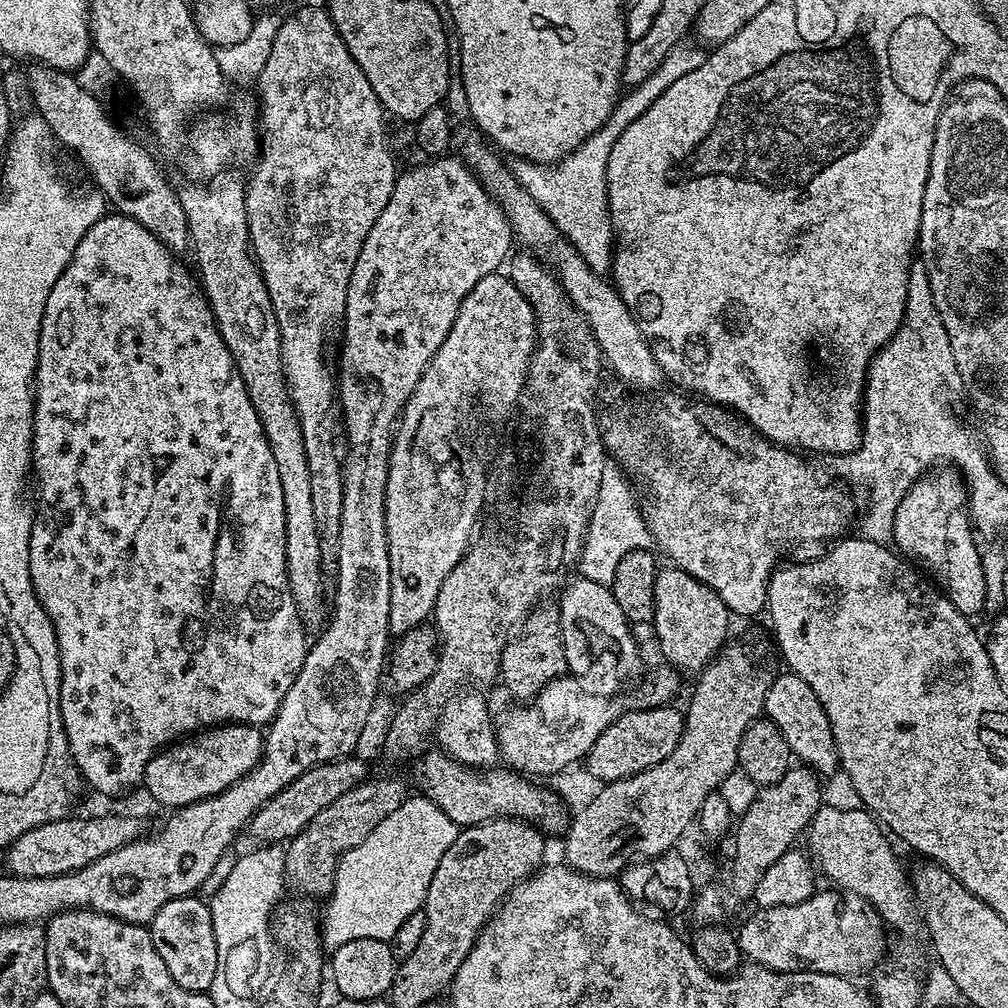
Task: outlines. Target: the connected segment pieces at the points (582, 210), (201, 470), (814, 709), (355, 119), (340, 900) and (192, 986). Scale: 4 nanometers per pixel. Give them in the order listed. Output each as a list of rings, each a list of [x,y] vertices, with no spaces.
[[[691,42],[674,46],[670,54],[666,54],[662,66],[650,74],[642,82],[631,85],[617,99],[610,118],[592,134],[582,146],[578,146],[569,154],[563,156],[555,164],[535,164],[532,160],[522,160],[518,156],[508,156],[506,163],[509,173],[517,179],[527,194],[537,203],[552,220],[561,235],[576,248],[588,267],[604,274],[612,267],[614,251],[614,233],[612,219],[608,213],[608,183],[606,182],[606,162],[610,162],[610,150],[614,150],[614,142],[622,135],[622,130],[634,122],[640,114],[646,114],[650,106],[663,92],[690,74],[690,70],[698,70],[702,66],[706,52],[703,47],[695,48]]]
[[[105,214],[105,216],[104,216],[104,217],[102,217],[102,219],[100,219],[100,220],[99,220],[99,221],[98,221],[98,222],[94,222],[94,226],[90,226],[90,230],[86,230],[86,234],[85,234],[85,235],[84,235],[84,237],[83,237],[83,238],[82,238],[82,242],[78,242],[78,246],[77,246],[77,247],[76,247],[76,249],[75,249],[75,250],[74,250],[74,254],[73,254],[73,255],[72,255],[72,257],[71,257],[71,258],[70,258],[70,262],[69,262],[69,263],[68,263],[68,265],[67,265],[67,266],[66,266],[66,270],[62,270],[62,274],[61,274],[61,275],[60,275],[60,277],[59,277],[59,278],[58,278],[58,282],[54,282],[54,290],[50,290],[50,298],[46,298],[46,310],[45,310],[45,311],[44,311],[44,313],[43,313],[43,314],[42,314],[42,330],[41,330],[41,331],[40,331],[40,337],[39,337],[39,338],[38,338],[38,362],[37,362],[37,363],[36,363],[36,378],[35,378],[35,381],[34,381],[34,399],[33,399],[33,401],[32,401],[32,463],[31,463],[31,465],[30,465],[30,472],[31,472],[31,475],[32,475],[32,476],[33,476],[33,477],[34,477],[34,480],[35,480],[35,476],[36,476],[36,504],[35,504],[35,500],[34,500],[34,515],[33,515],[33,518],[32,518],[32,529],[31,529],[31,530],[30,530],[30,578],[31,578],[31,579],[32,579],[32,585],[33,585],[33,586],[34,586],[34,594],[35,594],[35,595],[36,595],[36,597],[37,597],[37,598],[38,598],[38,602],[39,602],[39,603],[40,603],[40,605],[41,605],[41,606],[42,606],[42,610],[46,610],[46,614],[47,614],[47,615],[48,615],[48,617],[49,617],[49,618],[50,618],[50,622],[51,622],[51,623],[52,623],[52,625],[53,625],[53,626],[54,626],[54,634],[55,634],[55,635],[56,635],[56,641],[57,641],[57,642],[58,642],[58,654],[59,654],[59,655],[60,655],[60,722],[59,722],[59,725],[60,725],[60,727],[61,727],[61,729],[62,729],[62,730],[63,730],[63,732],[64,732],[64,733],[65,733],[65,734],[66,734],[66,738],[67,738],[67,739],[68,739],[68,753],[70,753],[70,754],[71,754],[71,755],[72,755],[72,760],[73,760],[73,761],[74,761],[74,763],[76,763],[76,768],[77,768],[77,769],[78,769],[78,770],[79,770],[79,772],[80,772],[80,775],[81,775],[81,777],[82,777],[82,780],[83,780],[83,783],[84,783],[84,784],[85,784],[85,785],[87,785],[87,787],[88,787],[88,784],[89,784],[89,786],[90,786],[90,787],[92,787],[92,788],[93,788],[93,790],[94,790],[94,791],[96,791],[96,792],[101,792],[101,794],[102,794],[102,795],[104,795],[104,796],[120,796],[120,795],[122,795],[122,794],[123,794],[123,792],[128,792],[128,791],[130,791],[130,790],[131,790],[131,788],[132,788],[132,787],[134,787],[134,786],[135,786],[135,784],[137,784],[137,785],[139,785],[139,784],[140,784],[140,783],[141,783],[141,781],[143,781],[143,779],[144,779],[144,771],[145,771],[145,770],[146,770],[146,766],[147,766],[147,765],[148,765],[148,763],[149,763],[149,762],[150,762],[150,758],[151,758],[151,757],[152,757],[152,756],[155,756],[155,755],[156,755],[156,753],[157,753],[157,752],[159,752],[159,751],[160,751],[160,749],[161,749],[161,748],[163,748],[163,747],[165,747],[165,746],[167,746],[167,745],[169,745],[169,744],[171,744],[171,743],[173,743],[173,742],[176,742],[176,741],[179,741],[179,740],[180,740],[180,739],[181,739],[181,738],[184,738],[184,737],[187,737],[187,736],[188,736],[188,735],[189,735],[189,734],[195,734],[195,733],[197,733],[197,732],[199,732],[199,731],[201,731],[201,730],[203,730],[203,729],[205,729],[205,728],[207,728],[207,727],[209,727],[209,726],[219,726],[219,725],[222,725],[222,724],[227,724],[227,723],[229,723],[229,722],[231,722],[231,723],[234,723],[234,724],[255,724],[255,725],[257,725],[257,726],[267,726],[267,725],[269,725],[269,724],[271,724],[271,723],[272,723],[272,720],[273,720],[273,718],[275,718],[275,717],[276,717],[276,712],[277,712],[277,710],[278,710],[278,709],[279,709],[279,708],[280,708],[280,707],[281,707],[281,706],[282,706],[282,698],[286,698],[286,694],[287,694],[287,693],[288,693],[288,691],[289,691],[289,690],[290,690],[290,686],[294,686],[294,678],[298,678],[298,670],[302,670],[302,662],[303,662],[303,661],[304,661],[304,659],[305,659],[305,658],[306,658],[306,654],[307,654],[307,653],[308,653],[308,649],[309,649],[309,647],[310,647],[310,640],[309,640],[309,637],[307,637],[307,638],[306,638],[306,637],[304,637],[304,632],[305,632],[305,633],[306,633],[306,625],[305,625],[305,623],[304,623],[304,621],[303,621],[303,620],[301,620],[301,619],[300,619],[300,611],[299,611],[299,610],[298,610],[298,606],[297,606],[297,605],[296,605],[296,603],[295,603],[295,602],[294,602],[294,594],[293,594],[293,593],[292,593],[292,591],[291,591],[291,590],[290,590],[290,582],[289,582],[289,581],[288,581],[288,567],[287,567],[287,566],[286,566],[286,506],[285,506],[285,505],[284,505],[284,499],[283,499],[283,498],[282,498],[282,478],[281,478],[281,477],[280,477],[280,475],[279,475],[279,474],[278,474],[278,466],[277,466],[277,464],[276,464],[276,463],[275,463],[275,462],[274,462],[274,454],[270,454],[270,442],[269,442],[269,441],[268,441],[268,439],[267,439],[267,438],[266,438],[266,434],[265,434],[265,433],[264,433],[264,431],[263,431],[263,430],[262,430],[262,422],[261,422],[261,421],[260,421],[260,419],[259,419],[259,418],[258,418],[258,414],[257,414],[257,413],[256,413],[256,411],[255,411],[255,410],[254,410],[254,406],[253,406],[253,405],[252,405],[252,403],[251,403],[251,402],[250,402],[250,394],[246,394],[246,386],[245,386],[245,385],[244,385],[244,383],[243,383],[243,382],[242,382],[242,378],[241,378],[241,377],[240,377],[240,375],[239,375],[239,374],[238,374],[238,370],[237,370],[237,369],[236,369],[236,363],[235,363],[235,362],[234,362],[234,358],[233,358],[233,357],[232,357],[232,355],[231,355],[231,354],[230,354],[230,350],[229,350],[229,349],[228,349],[228,347],[227,347],[227,346],[226,346],[226,342],[222,342],[222,338],[221,338],[221,337],[220,337],[220,333],[219,333],[219,332],[217,332],[217,331],[216,331],[216,319],[215,319],[215,318],[213,318],[213,316],[212,316],[212,308],[211,308],[211,306],[209,306],[209,304],[208,304],[208,301],[207,301],[207,300],[205,300],[205,299],[204,299],[204,293],[203,293],[203,291],[202,291],[202,289],[201,289],[201,287],[200,287],[200,285],[199,285],[199,283],[198,283],[198,280],[197,280],[197,277],[196,277],[196,276],[195,276],[195,275],[193,275],[193,273],[192,273],[192,272],[191,272],[191,271],[190,271],[190,268],[189,268],[189,272],[190,272],[190,273],[188,273],[188,268],[187,268],[187,266],[186,266],[186,265],[184,265],[184,264],[183,264],[183,262],[182,262],[182,261],[180,261],[180,260],[182,260],[182,259],[180,259],[180,258],[177,258],[177,257],[176,257],[176,256],[175,256],[175,255],[174,255],[174,253],[173,253],[173,252],[172,252],[172,251],[171,251],[171,249],[169,249],[169,248],[167,248],[167,247],[166,247],[166,245],[164,245],[164,244],[163,244],[163,243],[162,243],[162,242],[161,242],[161,241],[160,241],[160,240],[159,240],[159,238],[157,238],[157,237],[155,237],[155,236],[154,236],[154,234],[152,234],[152,233],[151,233],[151,232],[150,232],[150,230],[148,230],[148,229],[146,229],[146,227],[145,227],[145,226],[142,226],[142,225],[140,225],[140,224],[139,224],[139,223],[138,223],[138,222],[136,222],[136,221],[135,221],[135,220],[134,220],[134,218],[130,218],[130,217],[128,217],[128,216],[123,216],[123,215],[121,215],[121,214]]]
[[[787,670],[781,672],[781,676],[773,675],[772,685],[766,690],[763,715],[772,720],[774,726],[778,726],[778,730],[782,730],[782,738],[786,738],[793,757],[801,765],[827,778],[838,768],[834,730],[830,730],[830,718],[826,718],[826,710],[822,710],[818,694],[814,694],[814,690],[806,686],[802,678]]]
[[[308,4],[305,8],[300,8],[297,12],[292,12],[287,17],[286,15],[281,19],[280,25],[278,26],[276,32],[273,34],[273,42],[270,46],[270,56],[264,65],[262,72],[258,79],[255,81],[254,87],[256,86],[256,92],[260,95],[260,112],[258,108],[258,159],[255,161],[254,167],[256,167],[256,172],[252,173],[250,178],[247,177],[245,183],[245,194],[244,202],[246,204],[247,210],[247,230],[248,230],[248,241],[249,247],[252,255],[256,260],[256,264],[259,266],[260,275],[263,278],[264,285],[267,288],[267,293],[270,294],[271,306],[275,310],[275,317],[278,318],[279,324],[279,334],[282,338],[282,362],[284,368],[284,377],[288,380],[288,390],[292,393],[292,404],[296,407],[296,413],[300,419],[300,429],[302,430],[302,442],[306,446],[306,458],[308,459],[308,469],[310,470],[310,502],[314,506],[314,522],[318,526],[318,538],[320,539],[320,549],[322,550],[322,566],[320,567],[325,574],[335,574],[338,570],[338,546],[340,545],[340,519],[342,518],[342,498],[344,497],[344,474],[342,471],[342,460],[338,455],[335,456],[336,448],[336,432],[332,429],[332,424],[328,421],[328,415],[332,412],[332,404],[334,408],[334,376],[328,373],[328,368],[324,365],[324,346],[326,344],[326,338],[328,334],[343,321],[345,312],[345,302],[346,294],[348,293],[350,274],[353,273],[354,263],[357,262],[359,254],[361,254],[362,244],[366,240],[366,235],[369,234],[370,229],[374,226],[374,222],[378,220],[379,214],[382,214],[382,210],[386,206],[386,202],[390,202],[390,194],[394,190],[396,185],[396,177],[398,175],[398,167],[392,161],[392,156],[388,153],[388,144],[384,141],[384,120],[386,121],[386,113],[383,108],[380,107],[380,99],[374,94],[374,90],[370,86],[370,82],[366,82],[366,74],[362,74],[362,70],[358,66],[358,62],[354,62],[354,58],[350,54],[350,50],[346,50],[346,42],[342,42],[342,38],[338,34],[338,30],[334,26],[334,22],[328,16],[327,7],[320,6],[320,8],[315,8],[314,5]]]
[[[409,798],[390,814],[383,822],[378,822],[374,830],[366,837],[362,846],[346,852],[340,859],[336,870],[336,881],[333,883],[331,895],[327,897],[328,905],[322,915],[323,943],[335,950],[351,940],[358,938],[374,938],[391,941],[392,935],[424,906],[424,899],[430,890],[430,882],[434,878],[434,870],[438,870],[438,862],[442,862],[442,854],[450,850],[456,837],[458,826],[432,800],[427,798]]]
[[[196,894],[174,898],[154,914],[150,931],[154,950],[158,950],[162,962],[166,962],[170,978],[174,978],[182,990],[207,993],[218,970],[218,946],[211,907]]]

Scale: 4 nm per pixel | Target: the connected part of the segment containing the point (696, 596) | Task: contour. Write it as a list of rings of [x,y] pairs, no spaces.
[[[661,567],[656,574],[654,614],[650,628],[656,631],[660,652],[673,664],[673,669],[681,668],[684,672],[699,674],[709,662],[715,660],[729,639],[730,613],[722,598],[718,598],[718,594],[710,586],[678,567],[667,567]]]

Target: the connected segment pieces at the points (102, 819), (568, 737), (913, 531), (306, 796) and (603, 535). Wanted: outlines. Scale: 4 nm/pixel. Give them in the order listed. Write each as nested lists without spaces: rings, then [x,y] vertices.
[[[71,816],[31,828],[9,845],[7,868],[13,875],[26,877],[54,877],[74,872],[96,861],[103,854],[112,853],[141,835],[140,824],[132,816],[100,816],[82,820]]]
[[[563,675],[552,680],[539,692],[530,703],[519,705],[504,722],[497,727],[497,742],[500,745],[501,759],[513,771],[522,771],[530,776],[543,776],[549,778],[562,770],[569,763],[580,762],[587,757],[599,734],[606,730],[620,713],[620,706],[614,702],[613,697],[594,695],[584,690],[577,678]]]
[[[950,466],[933,469],[912,484],[911,489],[899,503],[898,510],[895,511],[892,537],[895,547],[905,557],[913,561],[919,560],[932,572],[933,581],[960,613],[969,618],[983,613],[988,599],[988,587],[982,574],[979,543],[972,527],[971,512],[968,509],[967,485],[956,469]]]
[[[356,759],[331,760],[329,764],[319,764],[306,770],[306,774],[294,778],[294,782],[290,782],[290,786],[286,786],[278,794],[274,794],[274,798],[270,798],[270,802],[266,802],[256,811],[256,815],[252,817],[250,832],[260,839],[257,841],[263,842],[265,845],[283,845],[285,842],[292,841],[321,810],[326,810],[326,806],[330,806],[330,802],[342,798],[342,794],[354,790],[354,786],[369,779],[370,772],[368,772],[367,766]]]
[[[607,463],[599,483],[598,498],[589,520],[580,561],[579,575],[592,582],[610,586],[622,558],[634,549],[651,549],[654,541],[647,526],[643,511],[638,508],[633,485],[619,465]]]

